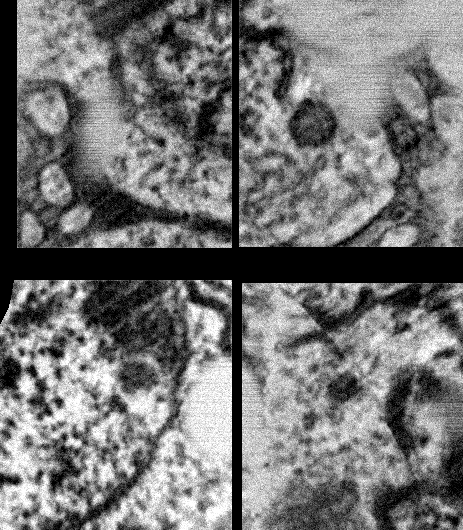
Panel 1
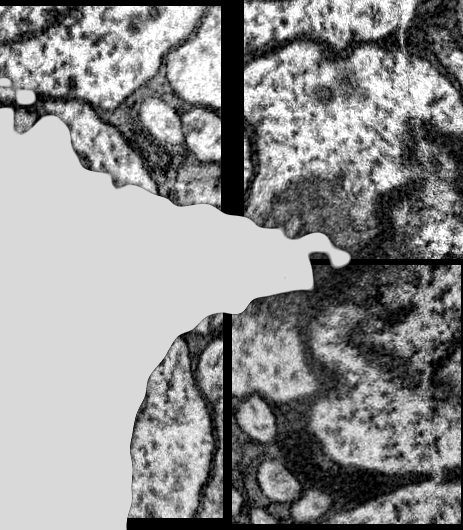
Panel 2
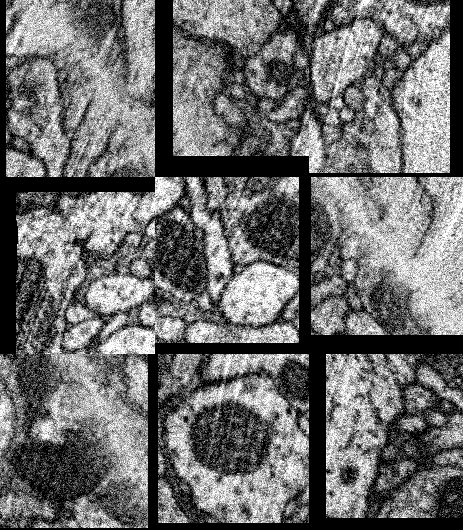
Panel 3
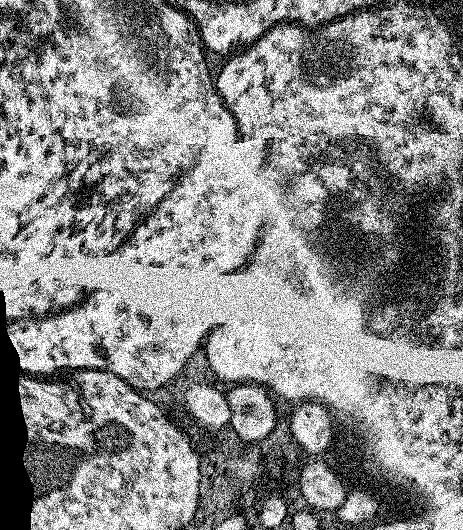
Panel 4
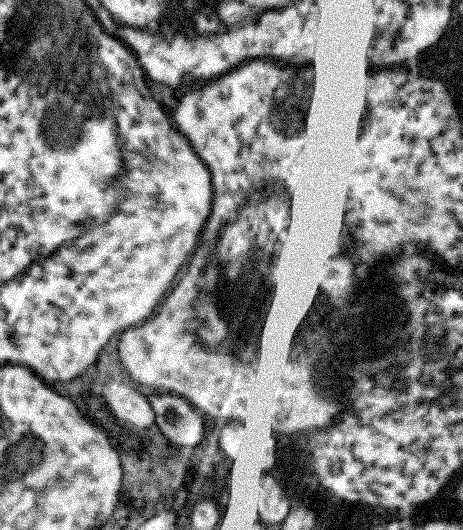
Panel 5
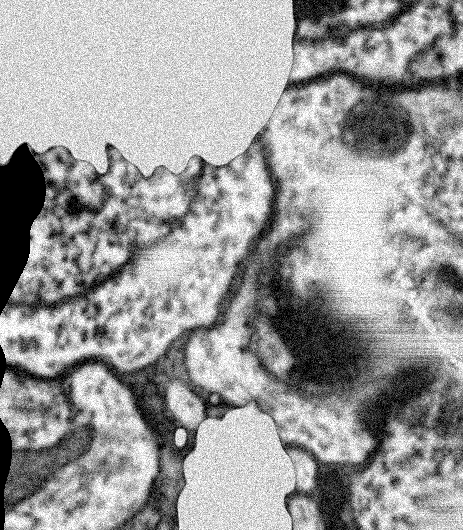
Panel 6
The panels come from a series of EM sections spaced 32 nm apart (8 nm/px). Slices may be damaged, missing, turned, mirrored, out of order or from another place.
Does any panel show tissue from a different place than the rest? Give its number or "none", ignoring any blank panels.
3

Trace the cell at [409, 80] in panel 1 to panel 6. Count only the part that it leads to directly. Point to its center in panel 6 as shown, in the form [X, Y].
[188, 408]

